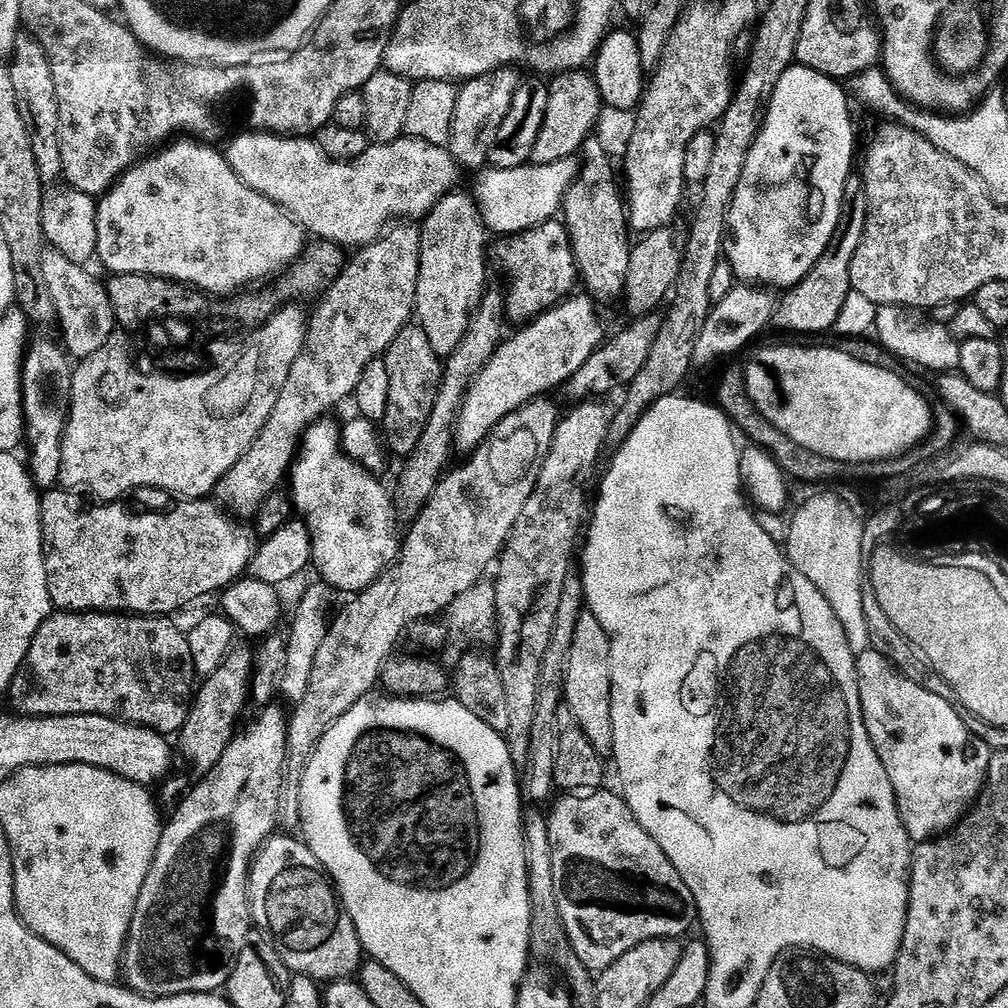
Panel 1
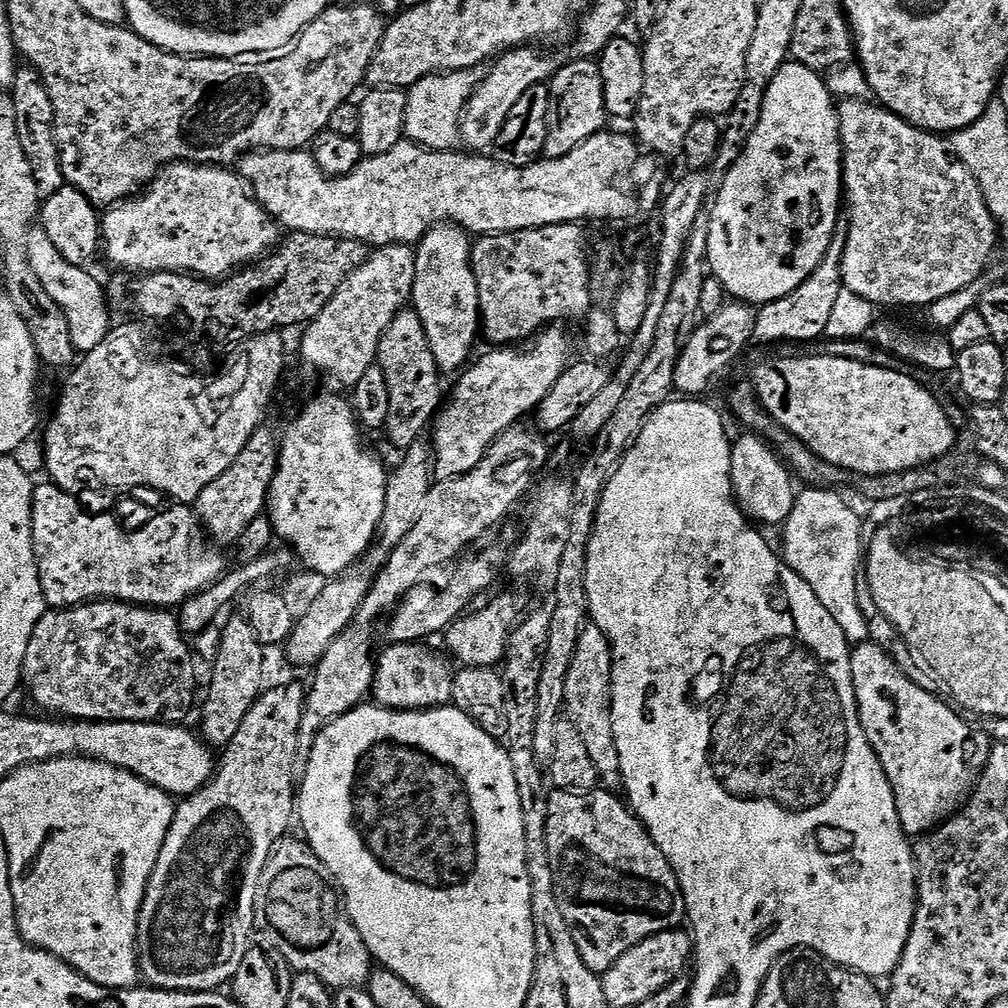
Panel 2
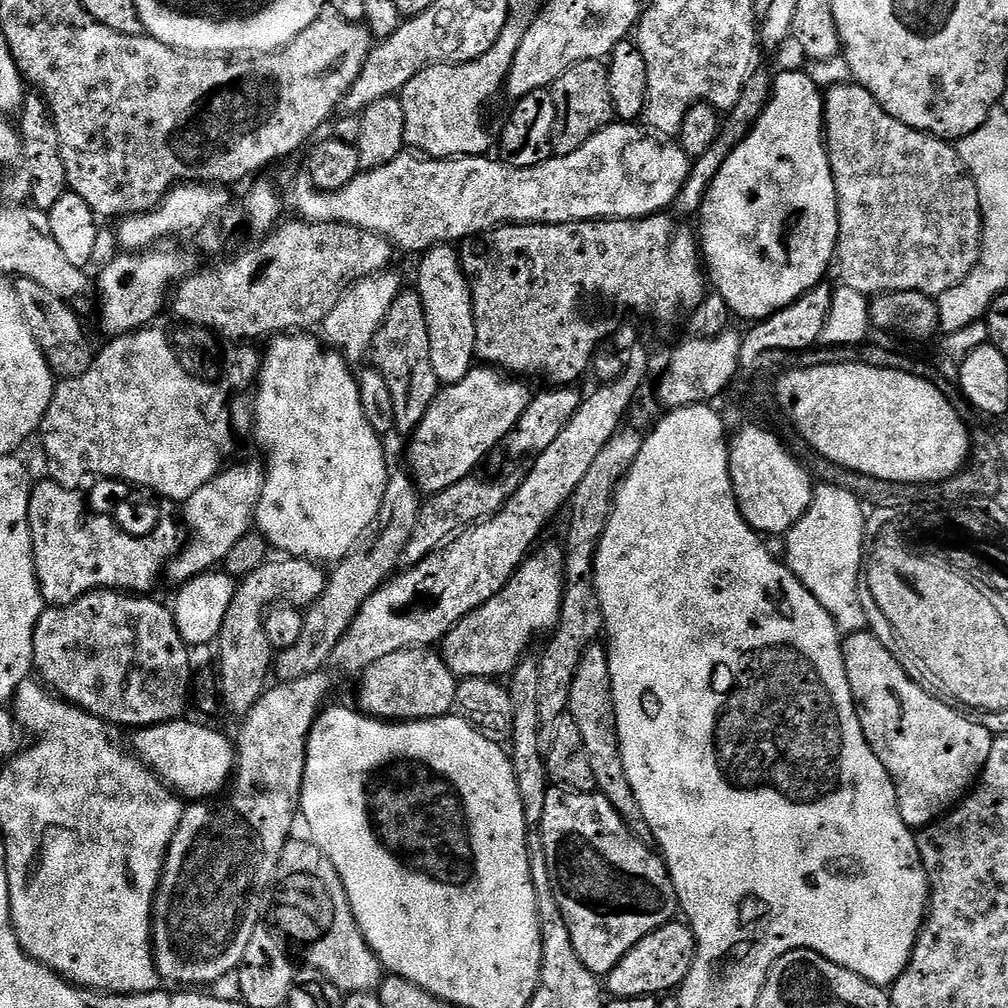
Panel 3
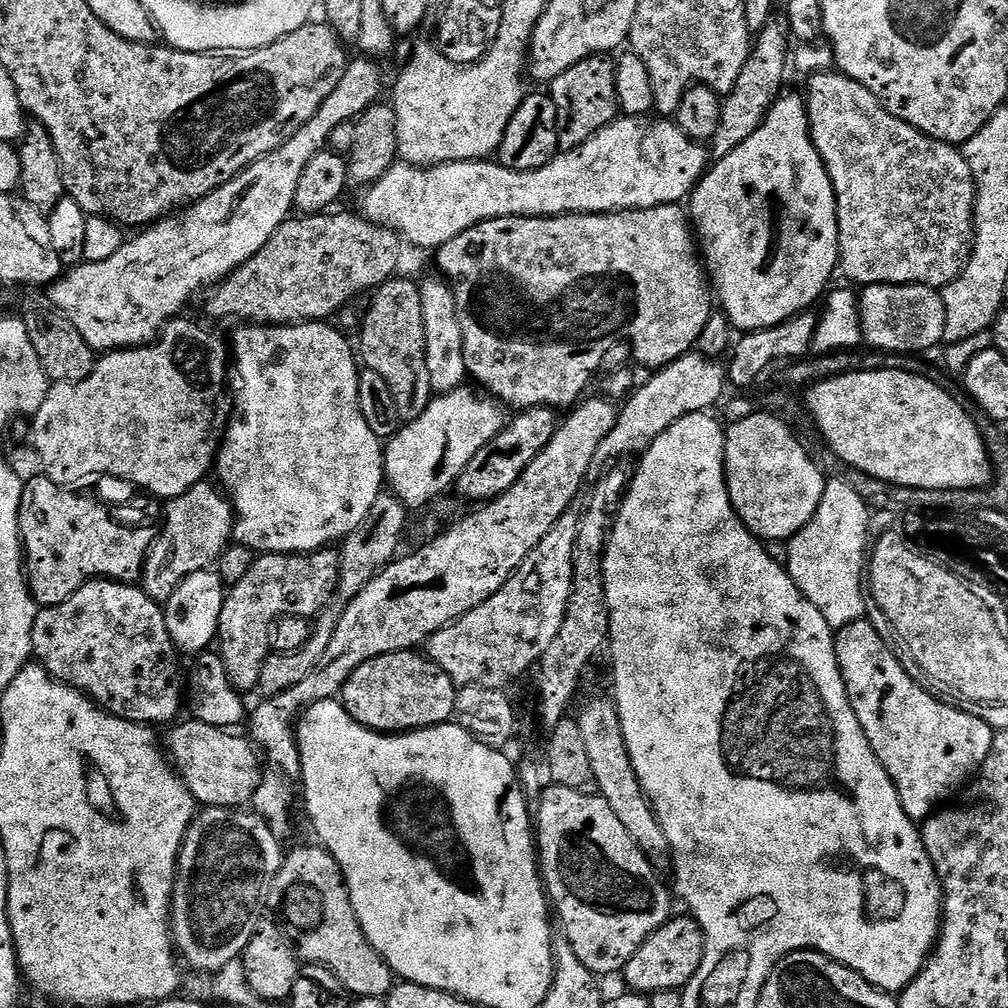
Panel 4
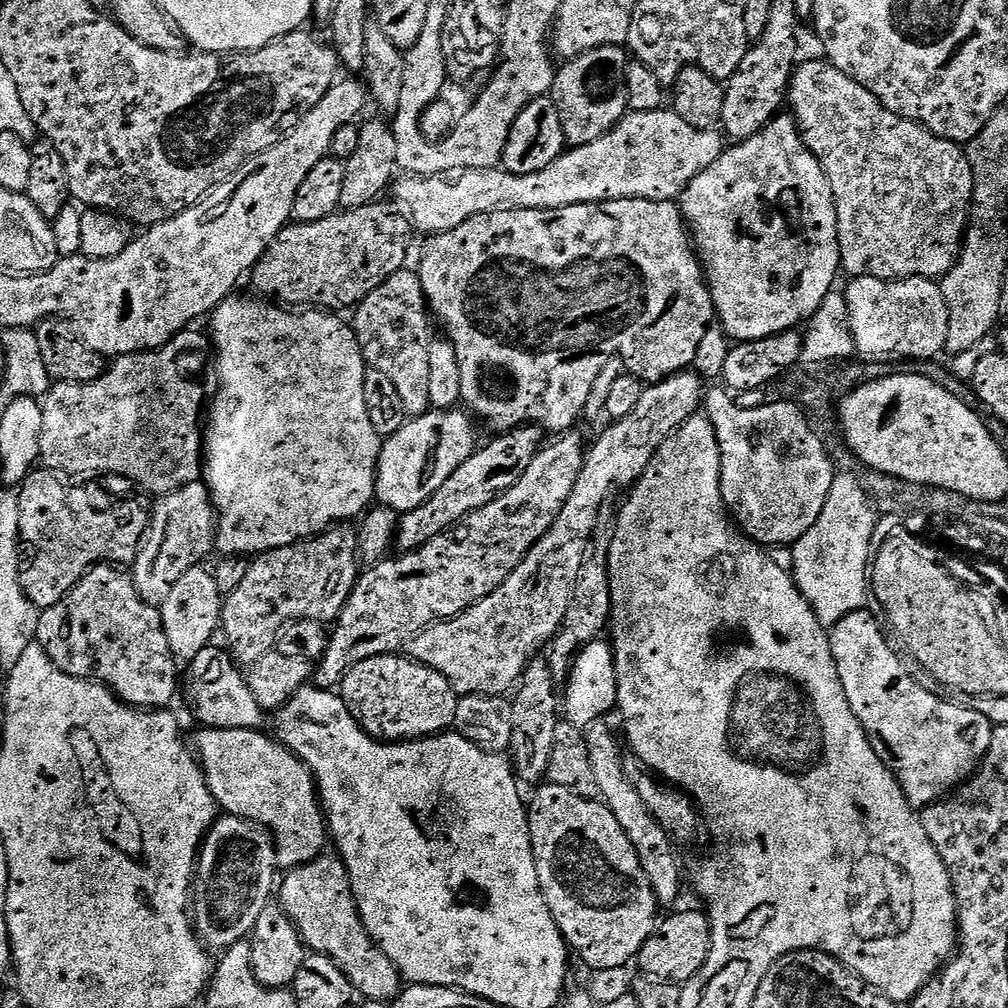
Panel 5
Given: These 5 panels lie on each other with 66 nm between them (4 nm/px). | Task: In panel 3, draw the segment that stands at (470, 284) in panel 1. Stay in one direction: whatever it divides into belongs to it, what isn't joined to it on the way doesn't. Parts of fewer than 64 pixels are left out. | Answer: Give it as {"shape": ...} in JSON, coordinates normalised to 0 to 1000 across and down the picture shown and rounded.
{"shape":[[[443,241],[434,242],[426,246],[416,255],[417,271],[413,274],[412,289],[419,296],[419,304],[423,308],[423,327],[427,327],[427,360],[431,363],[431,371],[438,382],[453,381],[468,368],[472,357],[472,336],[470,335],[470,312],[468,311],[468,289],[464,283],[456,263],[456,252],[451,245]]]}

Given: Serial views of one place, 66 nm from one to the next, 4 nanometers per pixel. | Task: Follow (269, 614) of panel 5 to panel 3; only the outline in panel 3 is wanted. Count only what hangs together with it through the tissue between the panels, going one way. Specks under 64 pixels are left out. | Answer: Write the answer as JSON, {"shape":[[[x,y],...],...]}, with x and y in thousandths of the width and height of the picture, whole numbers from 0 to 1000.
{"shape":[[[270,554],[267,555],[266,559],[261,560],[256,565],[252,565],[252,569],[248,569],[242,575],[237,576],[234,580],[234,588],[232,589],[232,597],[228,597],[228,605],[224,605],[224,613],[220,617],[220,625],[218,626],[216,632],[216,640],[218,639],[218,669],[216,668],[216,686],[217,689],[220,691],[220,698],[223,702],[226,701],[228,705],[231,706],[235,712],[241,712],[246,709],[246,706],[252,700],[252,696],[256,696],[256,692],[261,687],[267,682],[268,674],[266,675],[266,670],[269,672],[272,667],[272,645],[268,641],[268,637],[264,633],[262,628],[262,608],[265,604],[271,601],[289,601],[299,605],[305,604],[306,600],[313,597],[315,592],[319,589],[321,580],[323,578],[323,567],[316,559],[308,556],[295,556],[293,554]]]}

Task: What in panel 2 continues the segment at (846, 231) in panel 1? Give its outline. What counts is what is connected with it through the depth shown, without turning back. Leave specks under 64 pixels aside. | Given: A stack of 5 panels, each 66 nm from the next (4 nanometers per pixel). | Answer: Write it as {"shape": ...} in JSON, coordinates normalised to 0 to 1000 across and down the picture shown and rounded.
{"shape":[[[826,240],[817,254],[817,259],[782,294],[757,303],[750,313],[750,323],[746,328],[746,336],[754,341],[795,341],[801,342],[817,333],[819,322],[823,320],[823,312],[827,309],[827,300],[831,300],[831,292],[837,285],[837,276],[833,267],[833,257],[837,247]]]}

